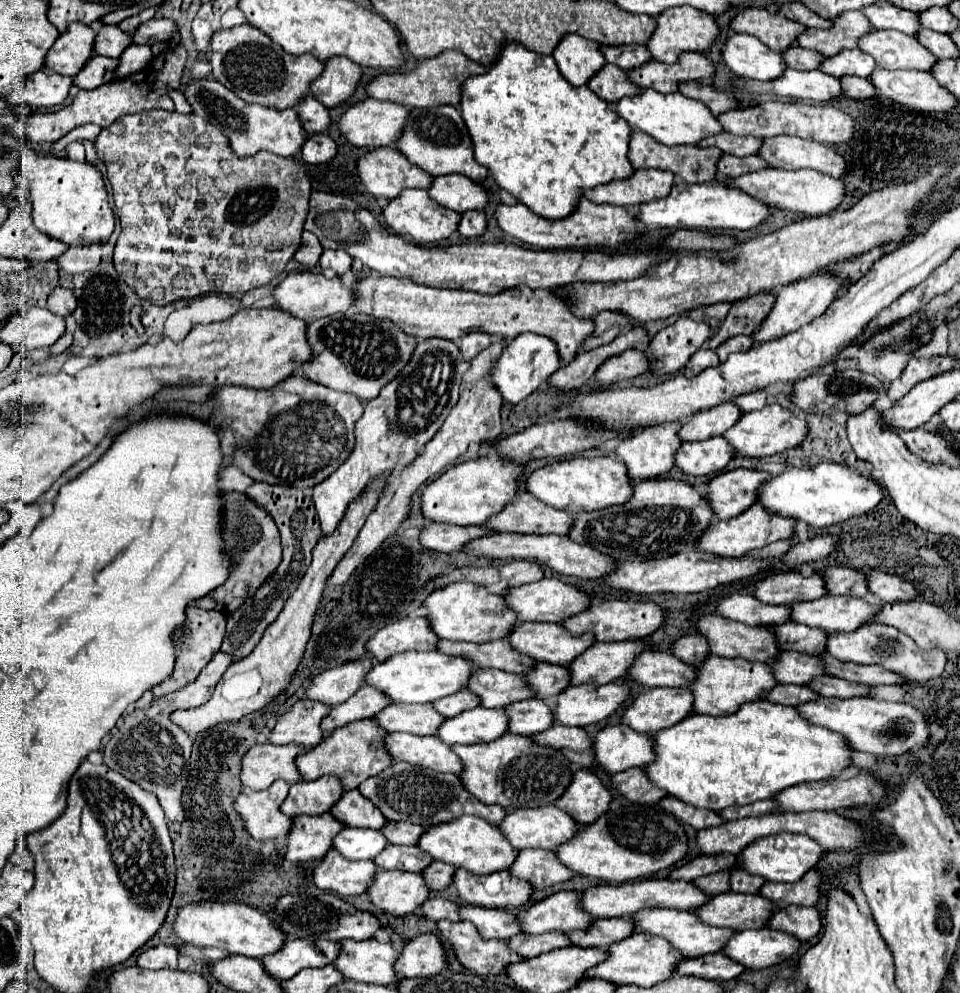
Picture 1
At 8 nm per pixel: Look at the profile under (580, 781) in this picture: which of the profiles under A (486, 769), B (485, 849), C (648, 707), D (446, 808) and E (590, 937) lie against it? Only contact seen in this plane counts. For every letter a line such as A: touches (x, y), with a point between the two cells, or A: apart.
A: touches (568, 787)
B: apart
C: apart
D: apart
E: apart

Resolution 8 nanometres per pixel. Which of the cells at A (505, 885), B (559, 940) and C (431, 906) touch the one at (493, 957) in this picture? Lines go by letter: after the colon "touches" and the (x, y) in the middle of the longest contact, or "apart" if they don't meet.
A: apart
B: touches (515, 950)
C: touches (448, 920)

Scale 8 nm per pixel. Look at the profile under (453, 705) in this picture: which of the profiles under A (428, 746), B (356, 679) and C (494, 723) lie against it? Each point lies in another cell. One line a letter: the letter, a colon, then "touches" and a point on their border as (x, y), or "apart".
A: apart
B: apart
C: touches (463, 712)

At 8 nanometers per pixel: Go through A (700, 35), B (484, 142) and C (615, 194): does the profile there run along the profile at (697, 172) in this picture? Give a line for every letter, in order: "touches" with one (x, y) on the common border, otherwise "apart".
A: apart
B: touches (628, 151)
C: touches (659, 169)

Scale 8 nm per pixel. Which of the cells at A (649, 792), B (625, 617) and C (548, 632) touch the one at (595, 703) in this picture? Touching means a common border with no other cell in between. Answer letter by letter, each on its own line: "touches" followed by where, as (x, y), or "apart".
A: apart
B: apart
C: apart

